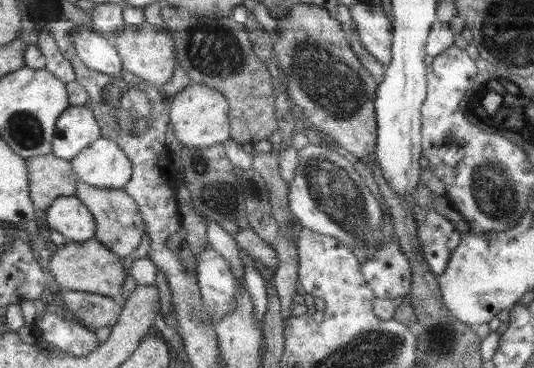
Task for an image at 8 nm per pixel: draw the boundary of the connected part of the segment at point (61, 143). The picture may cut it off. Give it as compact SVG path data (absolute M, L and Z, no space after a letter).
M70 106L58 122L54 153L73 161L80 153L102 138L103 130L97 115L89 106Z

